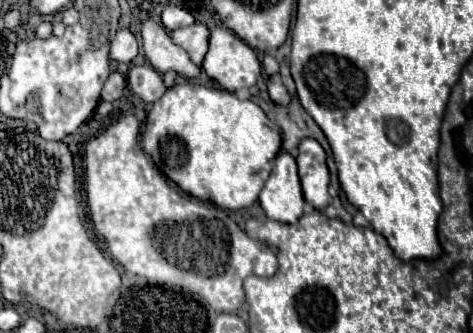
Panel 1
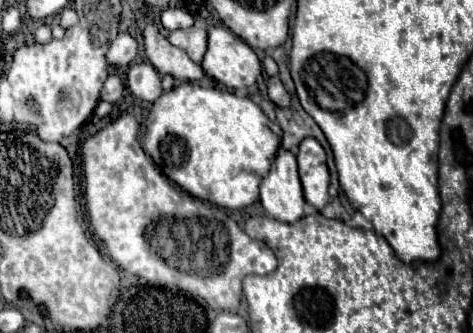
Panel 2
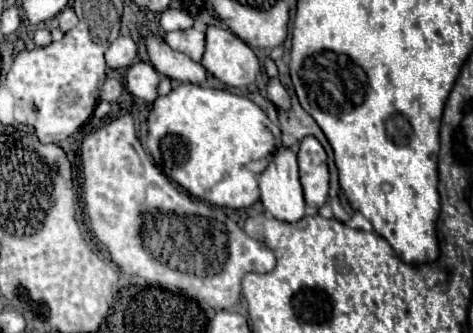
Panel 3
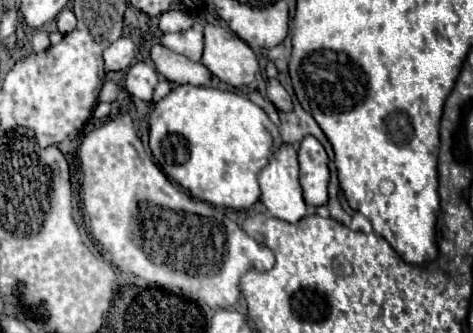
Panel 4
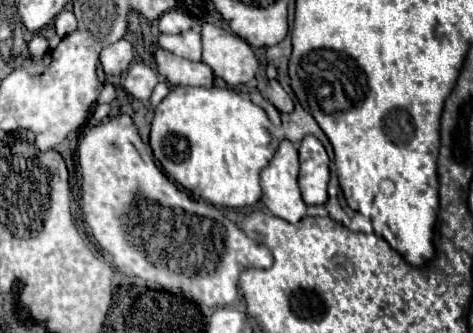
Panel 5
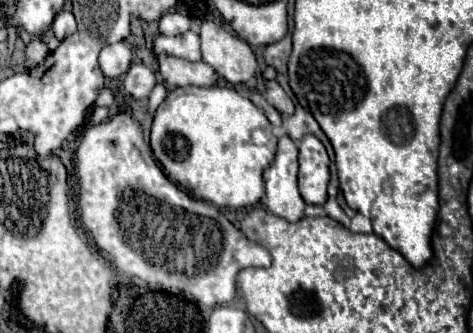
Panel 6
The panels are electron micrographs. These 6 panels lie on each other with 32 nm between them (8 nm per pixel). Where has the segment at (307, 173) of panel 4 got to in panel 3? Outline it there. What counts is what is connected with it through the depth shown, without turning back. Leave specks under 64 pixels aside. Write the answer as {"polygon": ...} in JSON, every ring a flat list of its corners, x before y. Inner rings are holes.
{"polygon":[[306,136,298,150,300,182,308,206,320,208,328,202,329,169,326,152,314,136]]}

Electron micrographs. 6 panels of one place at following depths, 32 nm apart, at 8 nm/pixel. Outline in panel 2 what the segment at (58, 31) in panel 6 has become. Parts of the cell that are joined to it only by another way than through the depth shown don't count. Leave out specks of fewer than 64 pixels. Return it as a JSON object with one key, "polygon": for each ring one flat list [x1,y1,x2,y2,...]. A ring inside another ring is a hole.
{"polygon":[[64,8,62,14,60,14,60,26,62,26,64,30,68,30,68,28,72,28,72,26,76,26,76,24,78,24,78,14,76,14,72,8]]}

